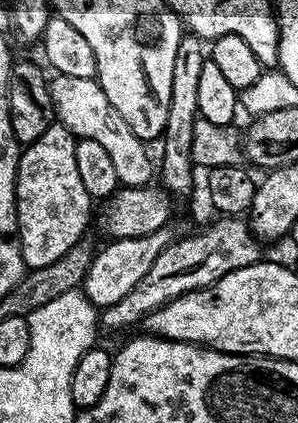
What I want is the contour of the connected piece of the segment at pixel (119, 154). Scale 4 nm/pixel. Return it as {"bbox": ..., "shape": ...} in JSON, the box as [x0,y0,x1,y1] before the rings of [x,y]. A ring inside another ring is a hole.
{"bbox":[50,75,154,187],"shape":[[[56,75],[50,86],[58,122],[70,129],[77,139],[98,141],[98,145],[106,149],[106,154],[110,157],[110,162],[113,163],[123,186],[143,187],[153,182],[154,159],[148,156],[148,151],[144,148],[147,147],[145,140],[139,139],[134,129],[130,129],[130,125],[122,121],[122,113],[118,113],[118,109],[110,105],[106,93],[96,79]]]}

